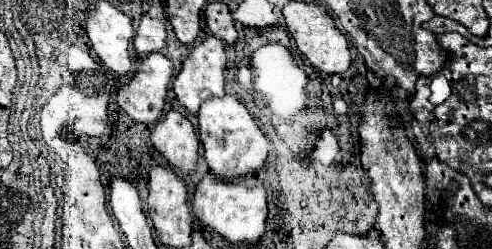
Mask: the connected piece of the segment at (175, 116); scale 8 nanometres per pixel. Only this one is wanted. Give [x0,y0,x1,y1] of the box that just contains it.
[150,110,198,174]

